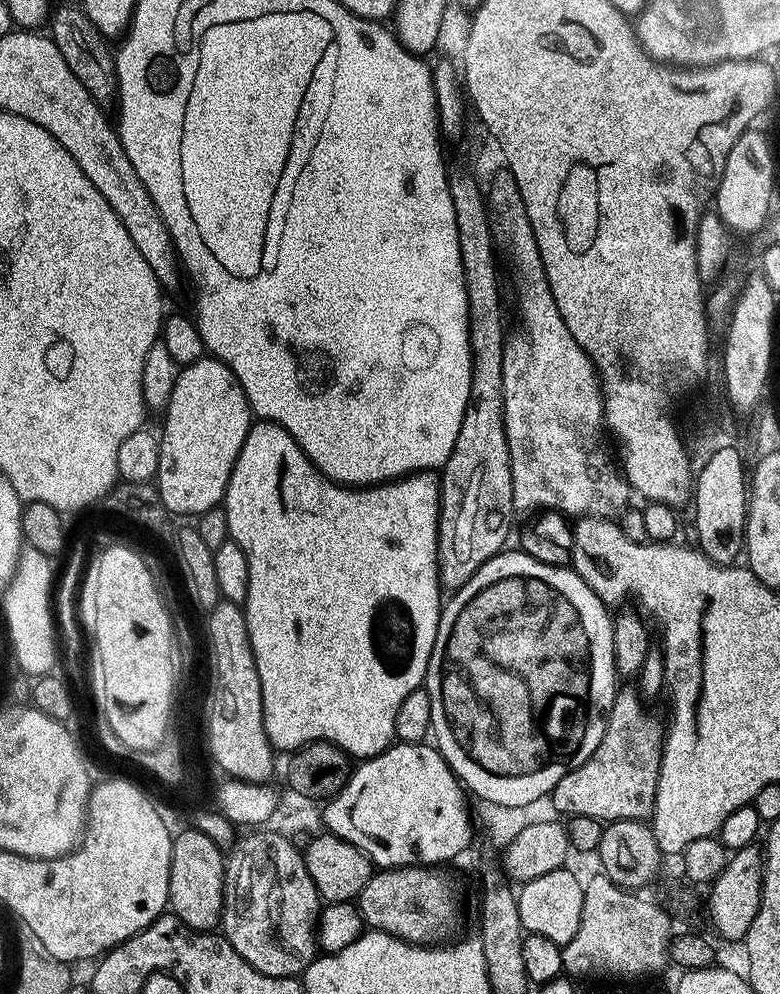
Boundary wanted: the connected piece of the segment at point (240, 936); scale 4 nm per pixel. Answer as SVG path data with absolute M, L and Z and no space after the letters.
M252 830L231 845L224 861L224 915L222 934L262 974L299 977L306 966L316 959L316 922L320 918L320 891L308 873L301 849L291 844L287 835L267 830Z

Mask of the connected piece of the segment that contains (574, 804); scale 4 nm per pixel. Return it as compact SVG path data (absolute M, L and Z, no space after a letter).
M621 687L617 691L612 709L608 712L608 719L604 726L602 742L582 762L582 766L573 768L552 787L550 801L560 812L565 812L565 817L589 816L605 822L613 820L642 820L647 821L654 810L656 791L658 790L658 778L660 777L660 763L664 753L664 738L666 728L660 724L644 709L640 696L632 688Z

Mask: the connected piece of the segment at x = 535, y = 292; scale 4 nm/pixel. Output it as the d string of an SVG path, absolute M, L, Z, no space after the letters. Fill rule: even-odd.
M507 167L499 168L488 181L486 192L491 211L500 217L500 224L510 234L512 260L518 270L518 296L522 310L521 330L507 337L502 358L502 398L504 399L504 429L510 450L510 466L514 482L514 505L524 512L551 510L569 518L602 516L616 518L629 507L630 489L628 479L618 467L617 457L604 445L606 425L604 423L604 393L596 365L574 342L574 336L566 327L557 303L554 302L548 279L545 278L544 263L538 252L537 240L521 190Z

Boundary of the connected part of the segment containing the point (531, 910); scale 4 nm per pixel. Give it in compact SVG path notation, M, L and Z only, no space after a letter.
M553 866L546 874L533 880L523 881L522 890L516 897L518 917L525 933L550 938L550 942L561 946L571 942L578 934L578 922L582 922L584 884L568 866Z

